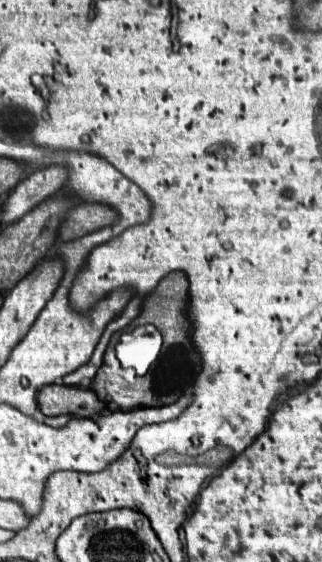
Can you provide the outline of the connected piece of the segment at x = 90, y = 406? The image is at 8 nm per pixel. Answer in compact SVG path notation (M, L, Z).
M50 384L38 390L38 408L44 416L72 414L84 418L102 412L106 406L88 388Z

